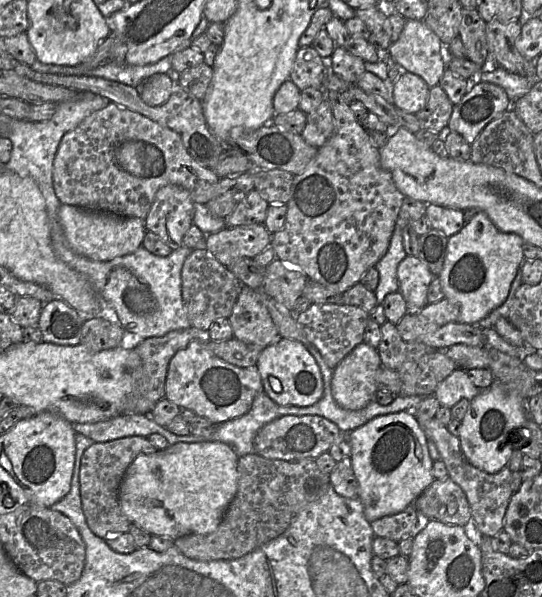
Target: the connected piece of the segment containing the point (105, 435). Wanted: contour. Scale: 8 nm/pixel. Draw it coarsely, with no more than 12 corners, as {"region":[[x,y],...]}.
{"region":[[122,414],[72,423],[94,442],[164,436],[149,415]]}

